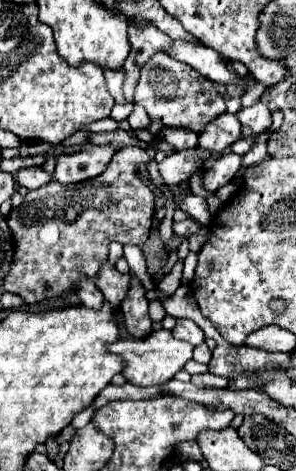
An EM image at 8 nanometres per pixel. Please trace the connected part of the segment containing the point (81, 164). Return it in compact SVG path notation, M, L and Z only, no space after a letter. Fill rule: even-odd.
M87 144L81 152L61 154L57 156L55 178L59 184L73 184L95 178L105 170L107 162L111 162L115 152L117 148L113 148L111 144L105 146Z

